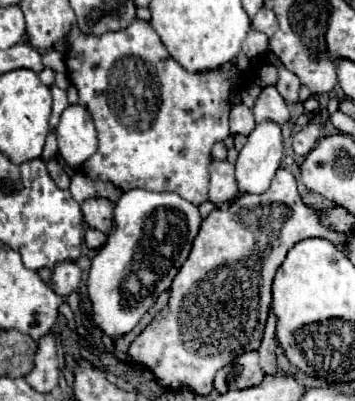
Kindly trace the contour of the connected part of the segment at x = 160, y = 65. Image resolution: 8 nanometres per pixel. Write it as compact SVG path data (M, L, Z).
M140 19L128 29L110 31L100 37L84 35L78 27L66 37L70 39L70 49L64 53L66 73L76 85L80 103L88 107L98 131L98 151L82 165L82 171L96 181L114 183L122 191L140 187L148 191L172 191L194 205L206 201L210 149L216 141L224 141L230 135L230 93L240 87L236 67L230 71L212 69L204 73L188 73L170 57L152 25Z

